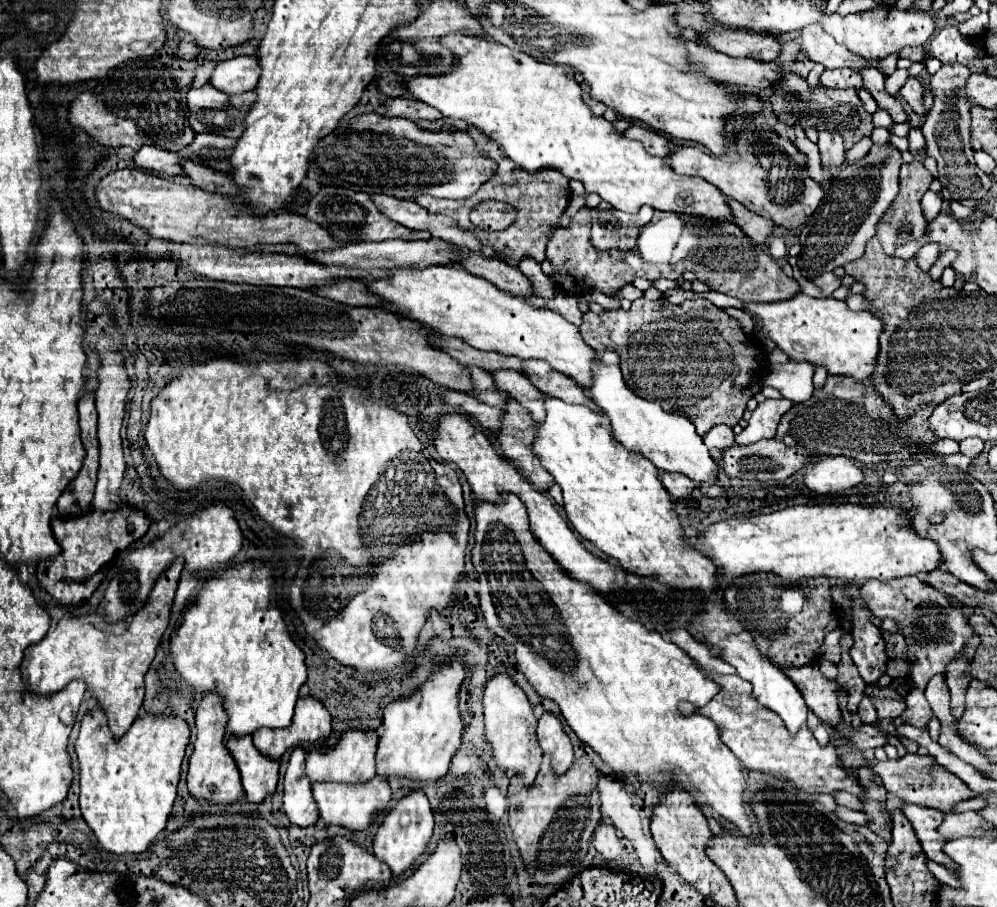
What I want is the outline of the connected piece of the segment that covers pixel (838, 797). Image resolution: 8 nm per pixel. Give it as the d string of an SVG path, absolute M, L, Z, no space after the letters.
M845 791L834 792L833 797L839 805L846 806L851 810L863 811L861 800Z

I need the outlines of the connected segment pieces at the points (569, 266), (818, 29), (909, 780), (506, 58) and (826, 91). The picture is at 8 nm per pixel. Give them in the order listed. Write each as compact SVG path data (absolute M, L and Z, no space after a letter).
M580 208L576 218L570 222L568 228L556 228L548 240L546 256L554 266L552 282L560 292L566 294L584 294L588 290L604 292L606 296L616 296L626 284L630 284L636 276L640 276L640 264L630 264L630 252L618 252L610 250L600 254L598 250L592 250L590 238L590 208Z
M814 22L800 30L798 34L800 50L806 58L824 64L826 68L862 68L862 66L876 66L878 62L864 62L864 58L848 52L844 46L840 46L828 32L824 32L820 22Z
M854 752L852 756L850 754L844 754L842 756L842 766L850 774L856 772L864 764L868 764L872 768L872 772L882 778L886 790L890 794L896 794L902 802L910 802L910 804L918 804L918 806L926 806L926 808L936 808L940 812L950 812L956 802L974 796L974 792L958 776L954 776L946 768L936 766L936 770L932 770L932 758L930 756L906 754L900 760L886 760L886 762L880 762L880 760L868 762L862 752Z
M446 34L444 38L440 38L440 44L454 52L454 62L450 70L440 76L414 76L404 84L406 92L412 98L436 108L446 120L464 120L470 126L476 126L488 140L494 140L506 152L506 156L514 164L518 164L518 168L526 172L554 168L566 178L580 180L586 192L596 192L616 210L624 210L630 214L640 210L640 206L648 204L656 210L666 212L688 212L712 220L730 220L732 212L724 200L724 194L716 190L716 186L712 186L704 178L676 174L664 158L650 156L640 142L624 138L624 134L618 132L612 122L594 116L590 108L582 102L580 84L574 78L566 76L562 66L542 64L524 52L478 36Z
M792 72L783 73L781 79L772 86L770 104L772 104L774 114L780 120L784 120L788 126L800 124L804 130L814 126L816 130L838 132L844 138L846 148L852 148L852 144L856 144L864 136L872 136L872 130L874 130L872 116L864 110L860 98L858 98L858 90L854 90L854 88L836 90L836 88L824 88L821 84L810 88L806 79Z

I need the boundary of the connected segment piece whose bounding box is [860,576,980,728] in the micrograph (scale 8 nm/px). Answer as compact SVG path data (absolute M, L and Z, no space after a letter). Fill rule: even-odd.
M904 576L904 578L894 578L888 582L882 580L866 580L860 588L860 598L862 602L872 610L872 614L880 620L890 618L898 624L904 640L906 640L906 654L914 654L914 658L910 658L910 674L908 678L914 682L914 686L908 690L904 702L906 702L906 710L902 712L902 720L906 724L912 724L916 728L926 728L928 722L934 718L934 712L928 704L928 700L924 698L924 688L928 684L928 680L934 674L944 674L946 666L950 662L956 660L956 656L966 654L968 658L974 656L976 648L980 646L980 638L974 632L974 628L968 624L968 620L964 618L964 614L960 612L958 606L952 606L950 600L934 590L930 584L922 582L916 576ZM934 608L934 622L920 622L922 616L928 616Z

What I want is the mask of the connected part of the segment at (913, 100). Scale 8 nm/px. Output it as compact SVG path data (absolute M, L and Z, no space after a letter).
M908 78L906 84L900 88L900 96L910 104L910 108L916 112L916 114L924 114L924 106L922 106L922 86L916 78Z

